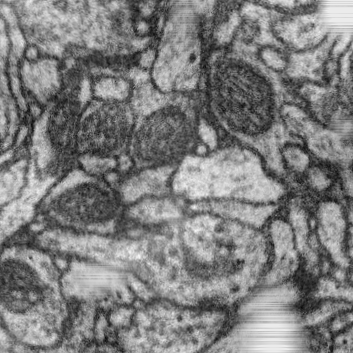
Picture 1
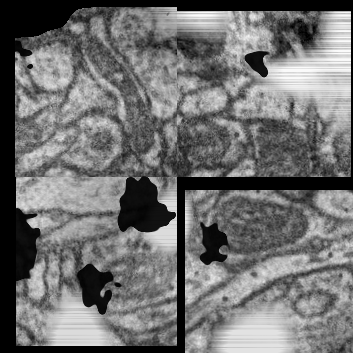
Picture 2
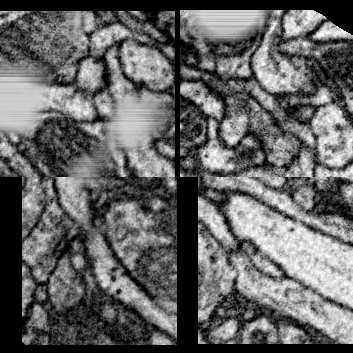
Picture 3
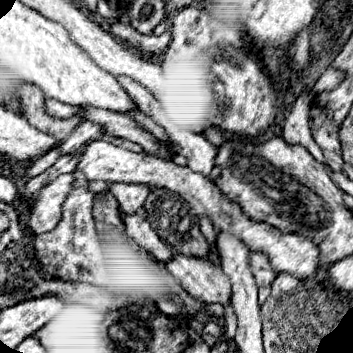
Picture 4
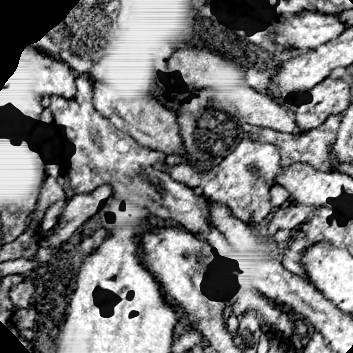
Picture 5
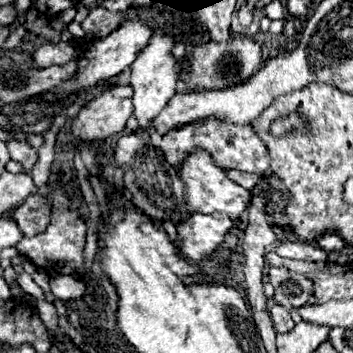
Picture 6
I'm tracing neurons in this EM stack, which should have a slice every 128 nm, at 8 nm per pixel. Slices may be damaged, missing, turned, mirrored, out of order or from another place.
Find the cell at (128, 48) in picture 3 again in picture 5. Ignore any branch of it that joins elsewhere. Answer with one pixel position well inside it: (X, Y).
(191, 70)

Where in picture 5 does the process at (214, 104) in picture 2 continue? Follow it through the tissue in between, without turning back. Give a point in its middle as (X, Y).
(258, 111)

